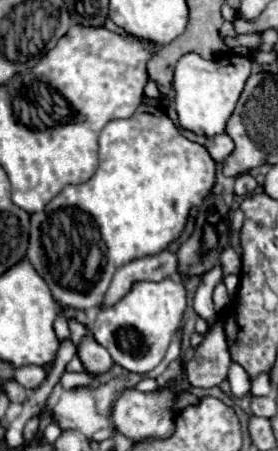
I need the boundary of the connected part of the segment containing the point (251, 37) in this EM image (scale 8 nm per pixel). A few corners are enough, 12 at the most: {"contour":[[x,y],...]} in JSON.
{"contour":[[261,32],[223,36],[225,46],[243,46],[253,54],[261,50]]}

